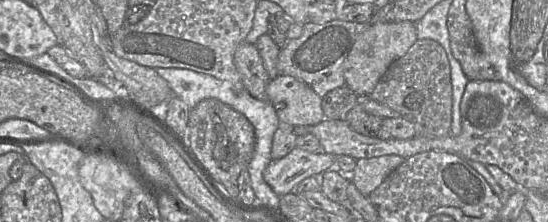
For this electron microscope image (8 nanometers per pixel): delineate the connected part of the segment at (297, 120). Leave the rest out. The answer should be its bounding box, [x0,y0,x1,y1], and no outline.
[266,75,325,127]

